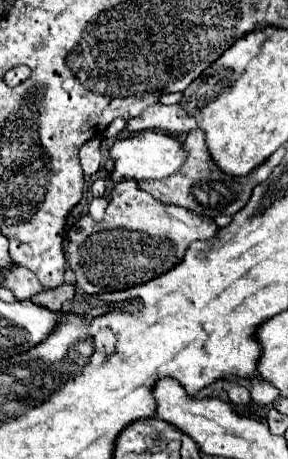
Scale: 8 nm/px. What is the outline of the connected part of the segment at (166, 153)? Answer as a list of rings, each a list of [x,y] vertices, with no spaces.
[[[145,130],[135,136],[117,140],[111,146],[111,158],[115,160],[115,170],[111,172],[109,178],[113,184],[119,184],[129,178],[161,180],[161,178],[173,176],[183,166],[183,160],[187,160],[187,152],[183,152],[183,146],[175,136],[169,136],[165,132],[157,132],[157,130]]]

